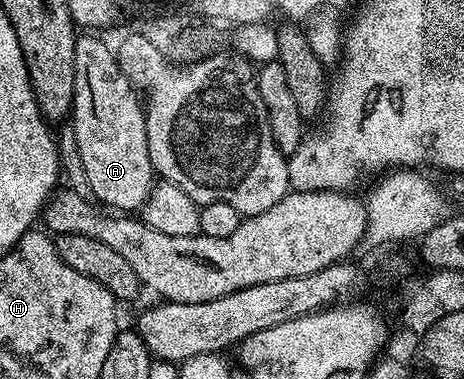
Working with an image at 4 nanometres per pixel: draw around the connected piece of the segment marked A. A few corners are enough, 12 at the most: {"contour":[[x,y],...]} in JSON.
{"contour":[[75,38],[90,196],[139,211],[157,183],[145,105],[115,49]]}

